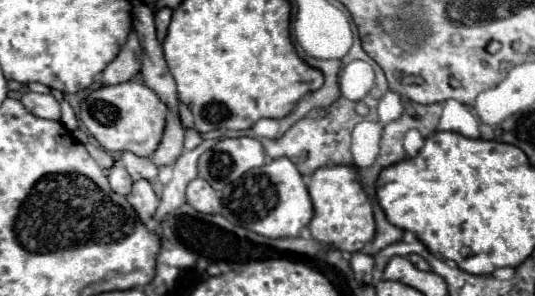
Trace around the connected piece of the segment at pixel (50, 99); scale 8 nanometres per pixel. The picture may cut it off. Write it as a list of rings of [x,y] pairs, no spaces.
[[[27,91],[21,97],[21,103],[25,105],[25,109],[37,117],[43,119],[53,119],[53,121],[61,121],[61,107],[59,101],[51,95],[51,93],[33,93]]]

